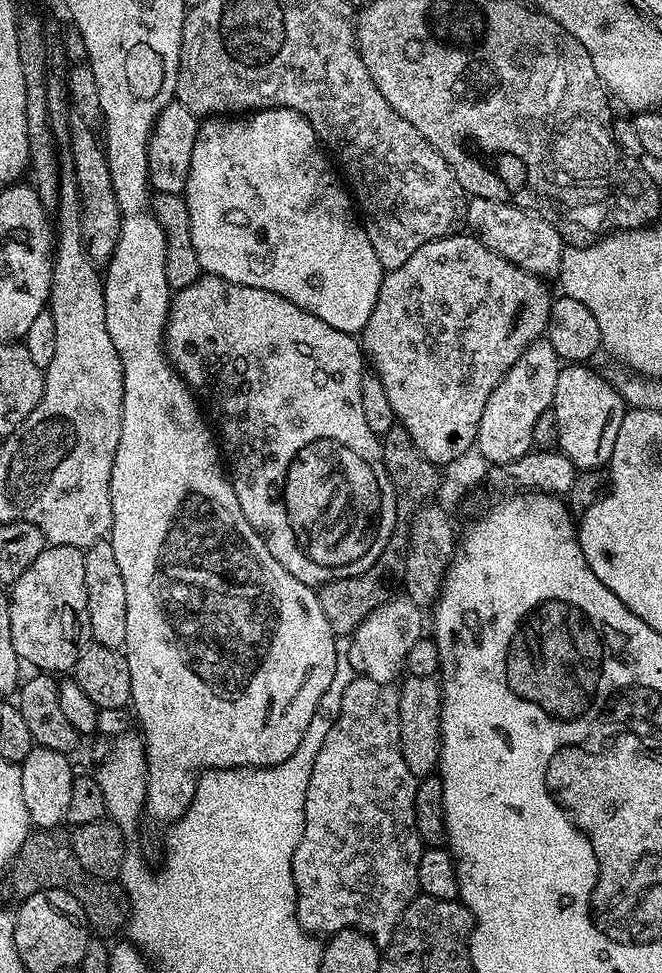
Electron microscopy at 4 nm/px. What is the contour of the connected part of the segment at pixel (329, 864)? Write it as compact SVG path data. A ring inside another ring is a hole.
M360 674L353 678L350 686L346 686L346 694L342 694L340 713L338 718L332 721L332 728L322 742L322 750L316 752L312 773L308 779L306 806L304 807L304 829L302 830L302 838L294 850L292 877L296 883L296 917L305 932L331 934L341 932L344 928L359 928L371 940L376 941L377 945L384 946L392 939L396 924L402 918L406 906L410 906L412 899L420 892L418 862L420 861L422 845L418 826L414 822L414 794L418 778L410 770L410 766L406 766L404 755L400 749L400 702L396 698L383 700L380 697L380 692L382 692L382 685L374 682L372 677Z

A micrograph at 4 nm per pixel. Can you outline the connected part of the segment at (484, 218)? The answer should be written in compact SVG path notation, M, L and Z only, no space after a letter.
M477 196L468 200L466 224L471 235L477 237L494 254L506 258L530 275L549 278L548 276L555 277L559 273L560 259L566 247L565 241L560 241L562 233L559 228L529 209Z

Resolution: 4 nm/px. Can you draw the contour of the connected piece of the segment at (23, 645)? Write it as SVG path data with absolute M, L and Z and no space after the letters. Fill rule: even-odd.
M54 544L46 546L42 550L42 554L38 554L38 558L34 558L34 566L30 566L30 570L26 570L26 574L22 574L22 578L18 578L18 582L11 585L10 599L8 602L10 616L10 637L13 639L14 650L17 652L19 659L26 665L33 664L33 669L39 670L44 674L64 674L67 670L75 669L76 659L80 656L81 648L89 643L90 633L88 631L88 607L86 606L86 562L84 561L84 552L74 546L62 546Z

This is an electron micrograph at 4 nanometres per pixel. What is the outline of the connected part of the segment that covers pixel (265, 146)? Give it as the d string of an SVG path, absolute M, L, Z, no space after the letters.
M265 108L241 115L239 118L208 118L197 127L194 154L190 154L190 170L182 195L190 214L190 238L194 242L200 267L207 275L229 280L231 284L270 290L294 302L294 306L322 318L322 322L334 326L334 330L359 334L363 332L374 310L374 302L378 298L382 279L382 269L378 262L378 254L374 254L374 246L368 235L364 233L364 225L354 211L353 201L343 187L340 189L336 185L337 173L330 160L328 165L327 159L329 160L329 157L322 151L316 138L316 131L310 127L308 119L291 108Z

